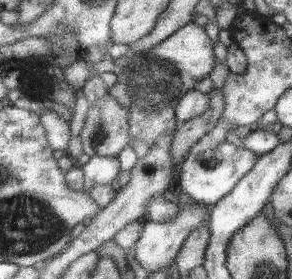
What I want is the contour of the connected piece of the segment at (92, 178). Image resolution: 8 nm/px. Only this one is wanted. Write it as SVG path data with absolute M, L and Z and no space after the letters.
M97 154L83 167L86 170L85 192L87 193L90 193L98 185L116 182L123 172L121 170L121 160L119 160L118 156Z

